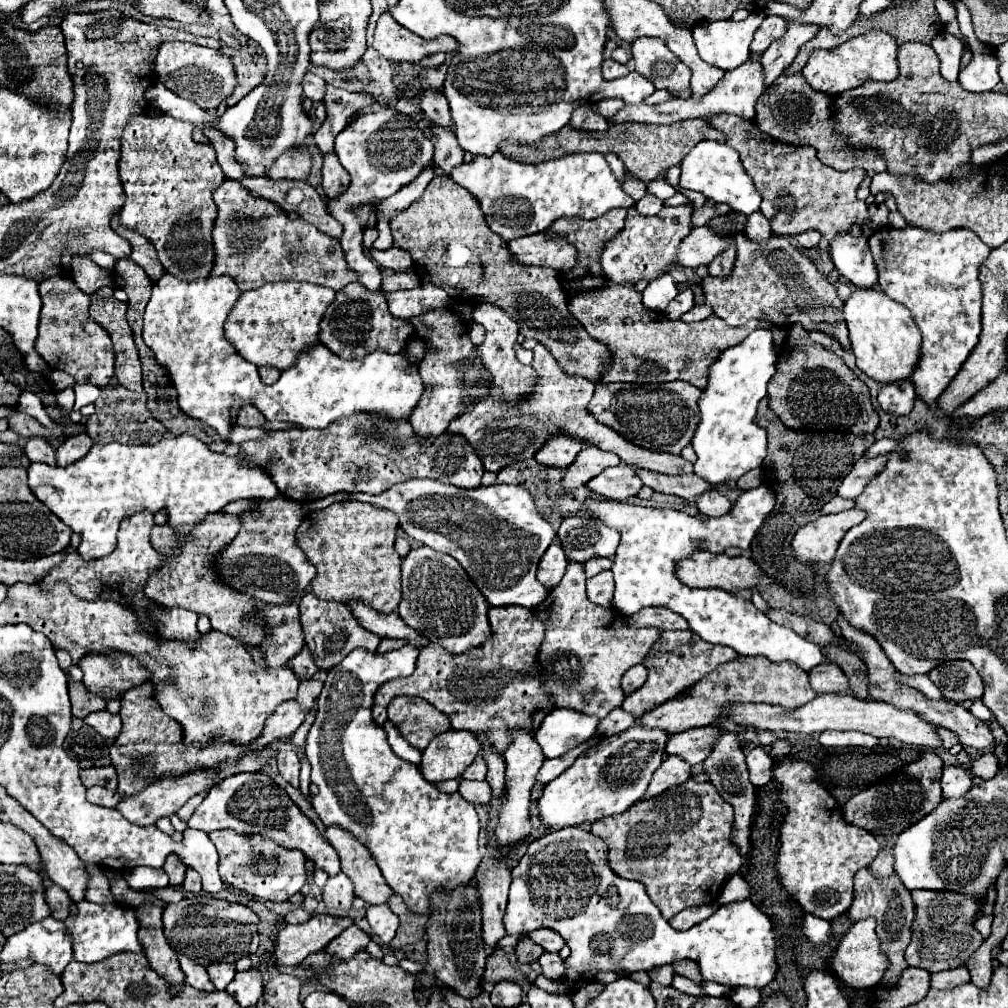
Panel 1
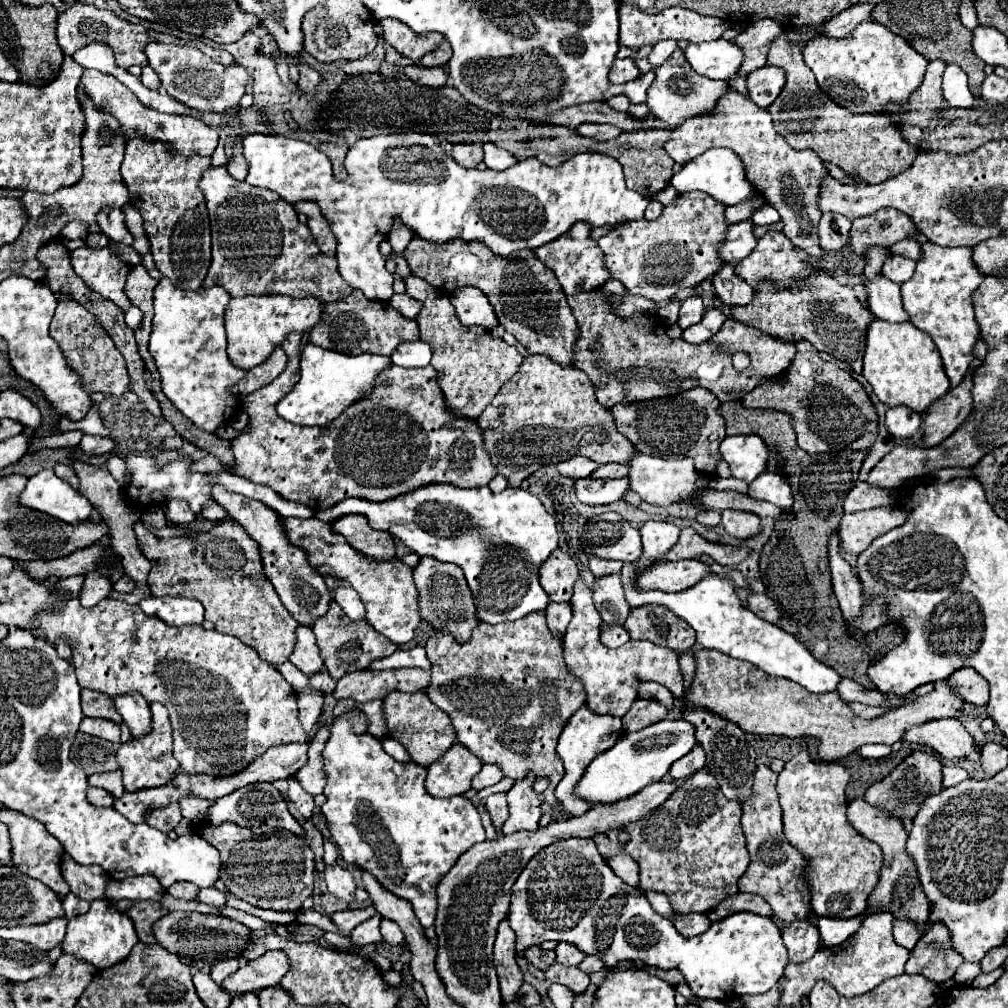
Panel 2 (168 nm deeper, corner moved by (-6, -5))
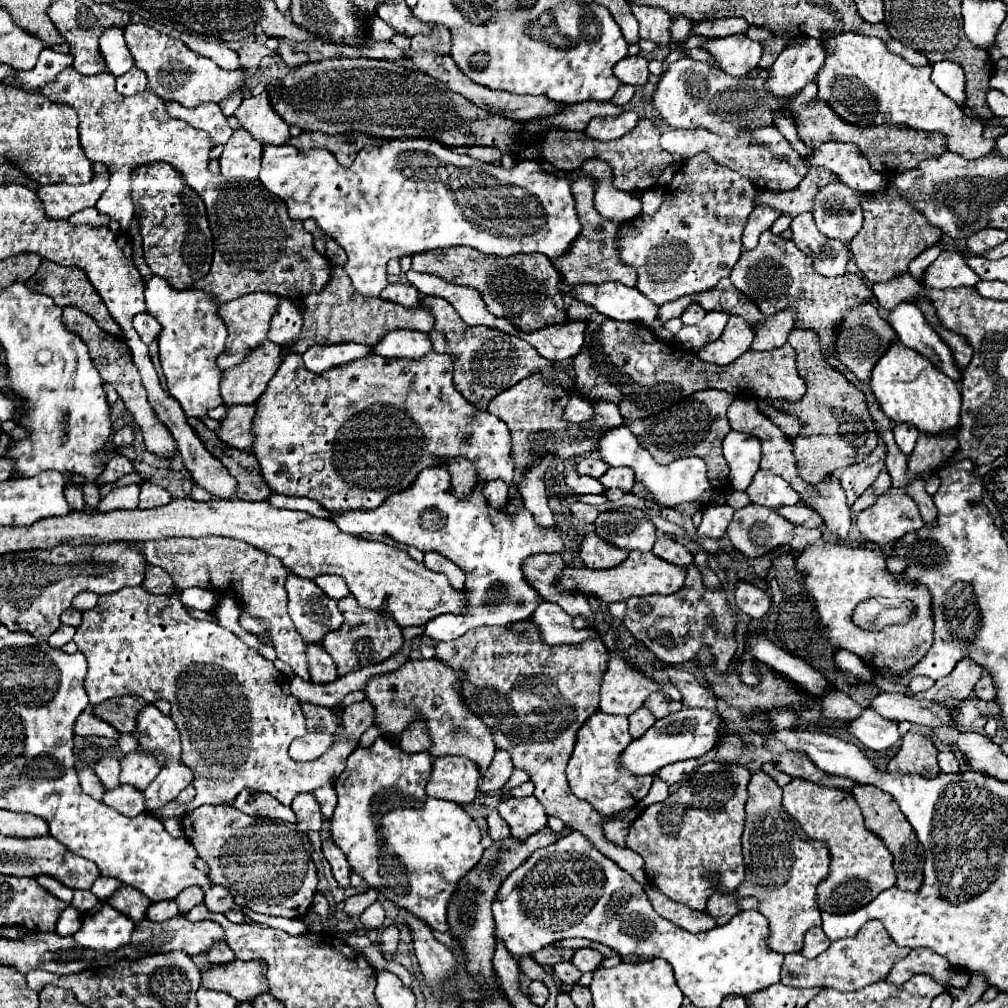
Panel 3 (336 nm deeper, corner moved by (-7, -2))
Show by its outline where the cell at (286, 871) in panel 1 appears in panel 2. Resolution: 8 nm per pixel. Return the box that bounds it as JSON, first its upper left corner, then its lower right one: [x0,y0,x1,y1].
[194,822,314,912]

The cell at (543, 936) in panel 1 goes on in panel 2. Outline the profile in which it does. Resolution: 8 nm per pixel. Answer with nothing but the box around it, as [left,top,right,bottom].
[556,942,586,966]

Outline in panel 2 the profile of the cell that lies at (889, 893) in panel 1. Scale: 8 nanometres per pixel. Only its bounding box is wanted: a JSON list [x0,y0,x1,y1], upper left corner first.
[848,798,930,926]

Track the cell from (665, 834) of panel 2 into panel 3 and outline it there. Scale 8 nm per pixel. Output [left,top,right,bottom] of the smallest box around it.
[625,763,749,911]

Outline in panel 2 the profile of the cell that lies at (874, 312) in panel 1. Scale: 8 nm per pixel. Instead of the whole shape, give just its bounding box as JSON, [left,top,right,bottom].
[862,318,950,414]

